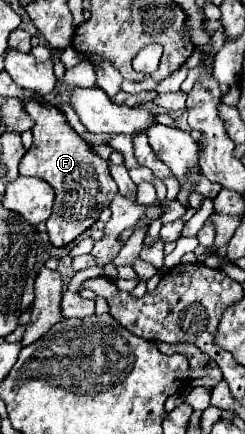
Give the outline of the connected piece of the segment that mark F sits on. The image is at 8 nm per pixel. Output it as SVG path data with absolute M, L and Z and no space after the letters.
M29 100L23 102L23 110L31 114L35 126L31 128L33 146L23 156L19 172L21 176L45 178L55 188L57 204L53 204L53 212L47 220L47 234L53 246L65 246L97 222L101 210L117 196L117 184L109 174L107 162L69 126L59 108L41 100Z

